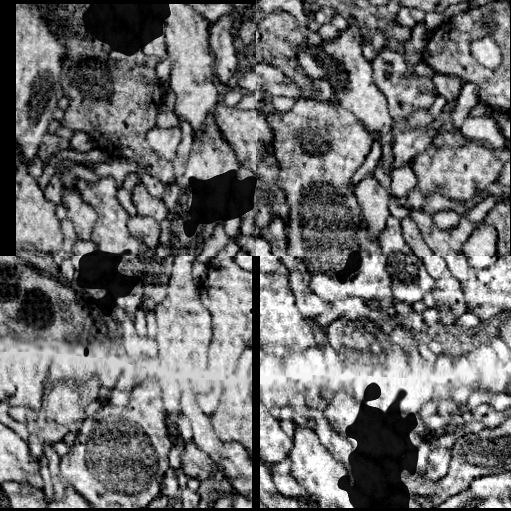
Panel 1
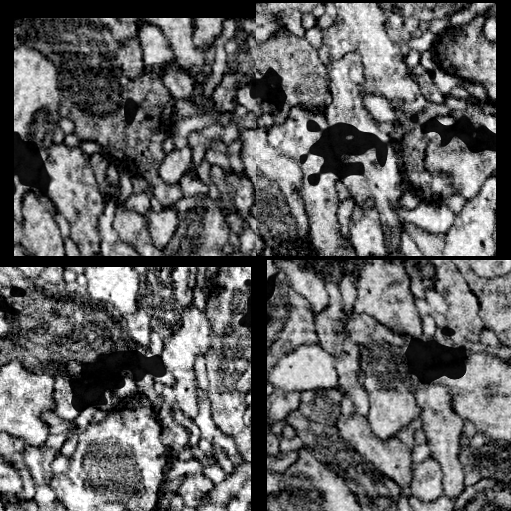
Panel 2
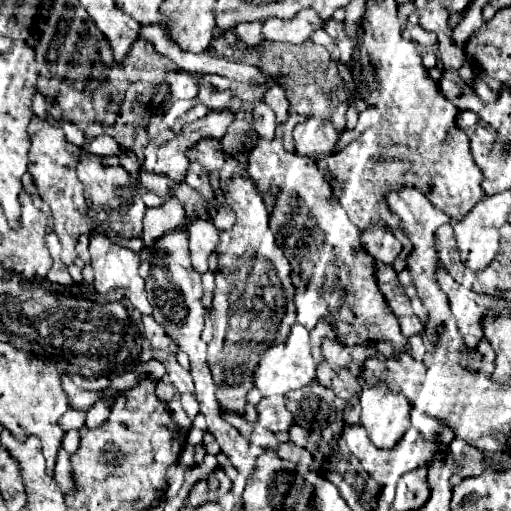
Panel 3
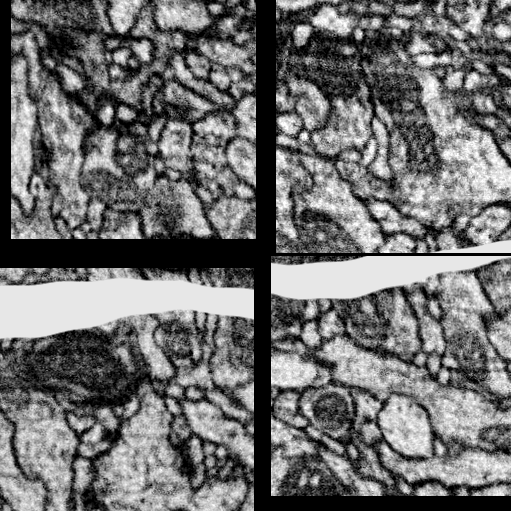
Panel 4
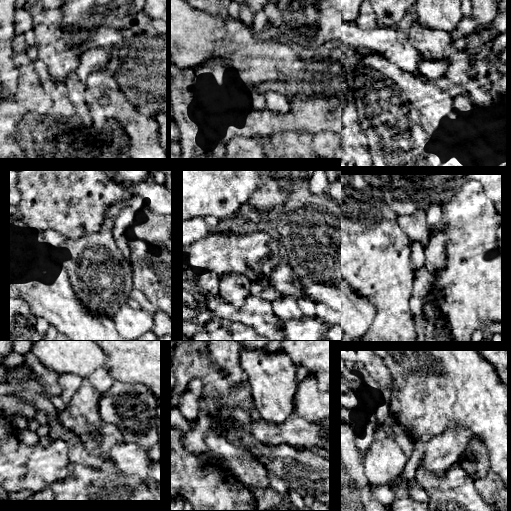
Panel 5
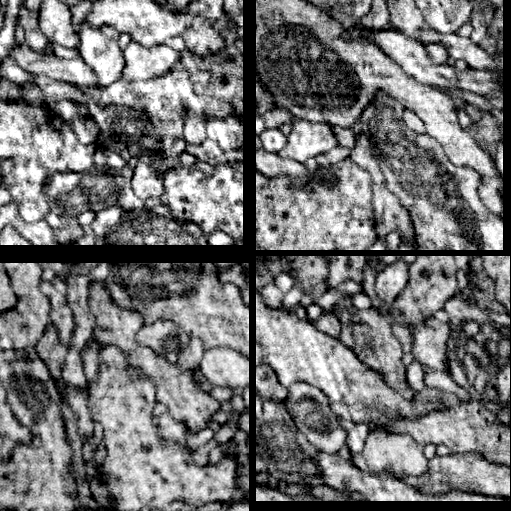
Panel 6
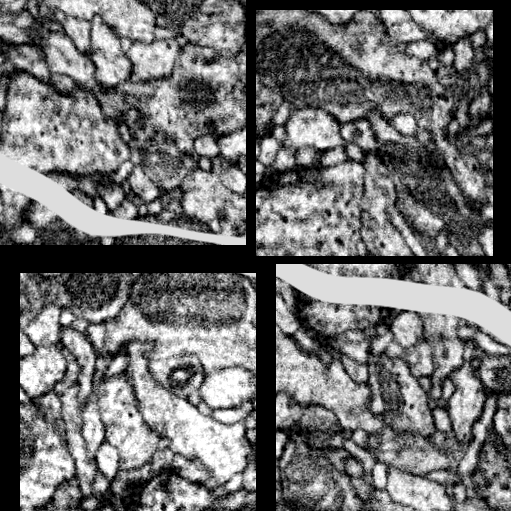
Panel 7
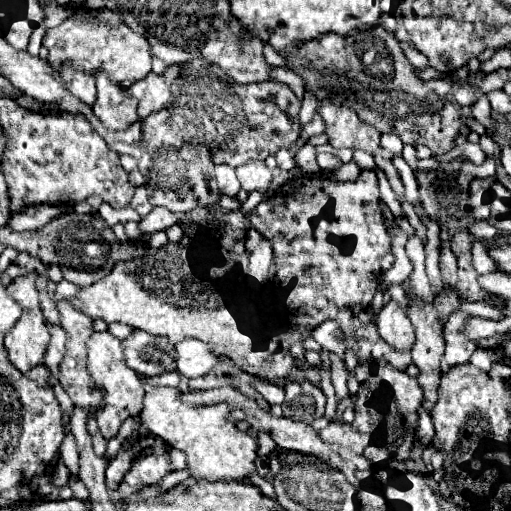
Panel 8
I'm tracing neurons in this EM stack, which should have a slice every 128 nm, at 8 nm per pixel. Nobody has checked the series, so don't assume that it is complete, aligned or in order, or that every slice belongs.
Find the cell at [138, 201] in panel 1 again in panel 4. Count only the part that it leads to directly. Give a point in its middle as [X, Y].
[173, 205]

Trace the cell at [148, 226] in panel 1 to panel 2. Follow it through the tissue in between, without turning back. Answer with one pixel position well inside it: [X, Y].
[132, 229]

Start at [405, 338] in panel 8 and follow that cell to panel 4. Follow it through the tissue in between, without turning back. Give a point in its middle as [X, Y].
[399, 245]

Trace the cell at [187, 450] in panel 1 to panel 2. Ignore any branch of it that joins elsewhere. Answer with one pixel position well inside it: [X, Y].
[194, 487]

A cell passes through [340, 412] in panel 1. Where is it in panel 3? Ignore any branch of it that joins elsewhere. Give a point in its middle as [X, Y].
[385, 466]

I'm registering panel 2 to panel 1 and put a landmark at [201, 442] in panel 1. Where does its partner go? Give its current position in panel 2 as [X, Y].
[192, 456]

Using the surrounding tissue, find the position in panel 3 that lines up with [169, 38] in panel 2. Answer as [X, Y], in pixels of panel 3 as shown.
[156, 20]

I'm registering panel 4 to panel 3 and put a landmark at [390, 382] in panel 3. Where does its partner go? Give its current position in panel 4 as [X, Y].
[408, 387]

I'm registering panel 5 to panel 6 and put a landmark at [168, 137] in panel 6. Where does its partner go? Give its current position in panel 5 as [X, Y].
[193, 317]

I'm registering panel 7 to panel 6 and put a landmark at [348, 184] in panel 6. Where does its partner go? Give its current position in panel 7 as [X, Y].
[343, 184]

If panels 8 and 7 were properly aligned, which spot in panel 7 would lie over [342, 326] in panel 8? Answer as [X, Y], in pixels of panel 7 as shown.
[358, 345]

